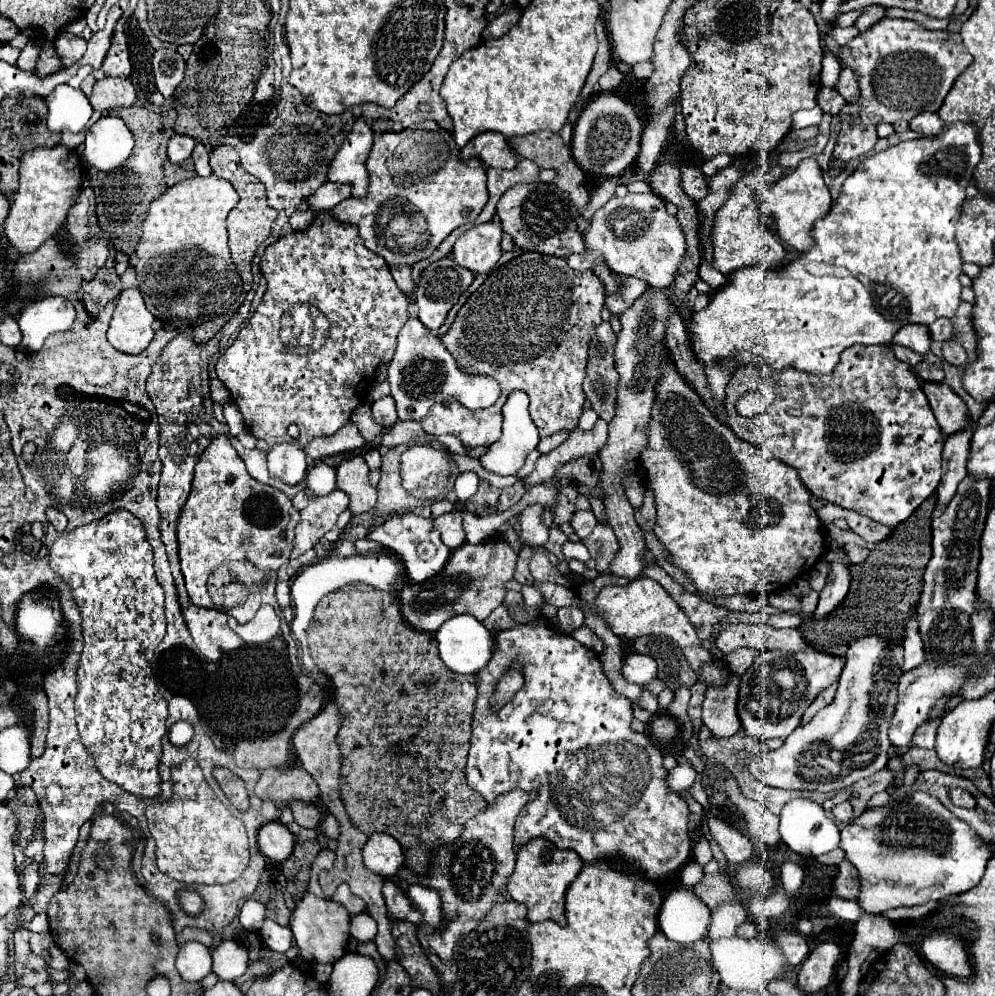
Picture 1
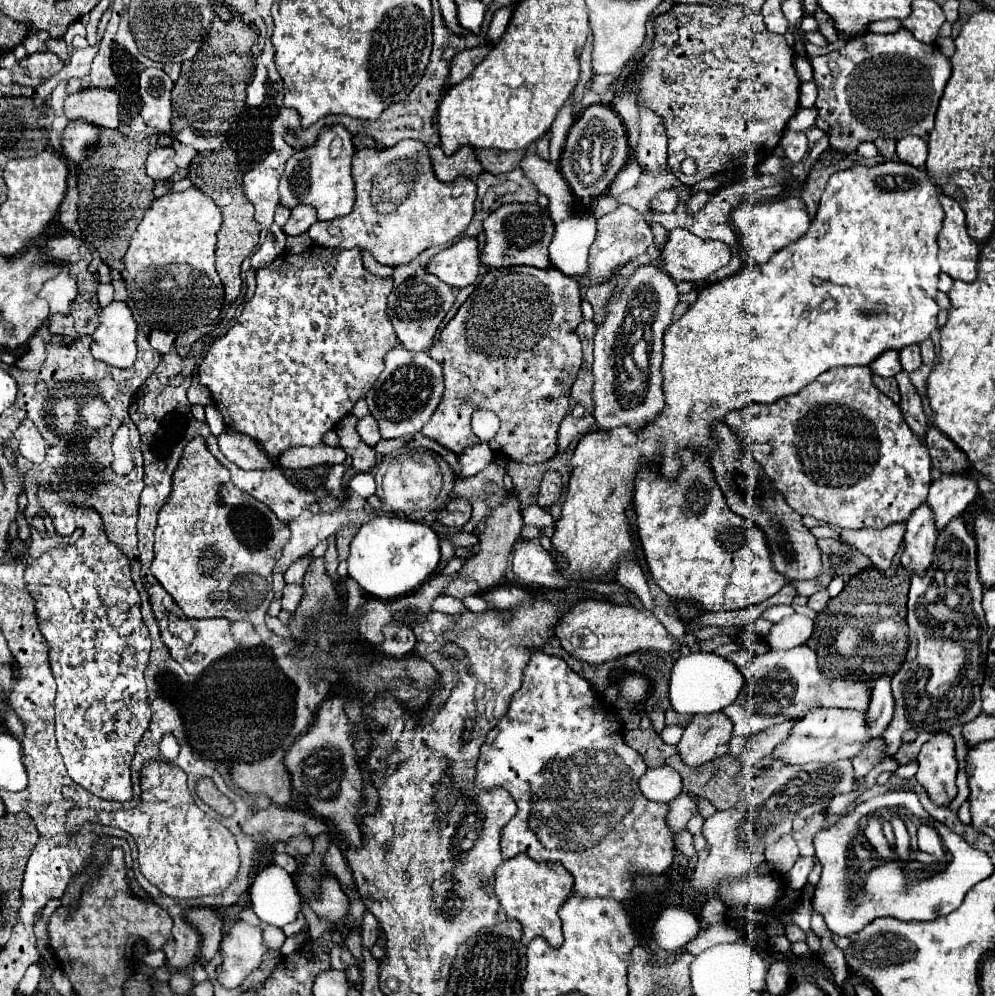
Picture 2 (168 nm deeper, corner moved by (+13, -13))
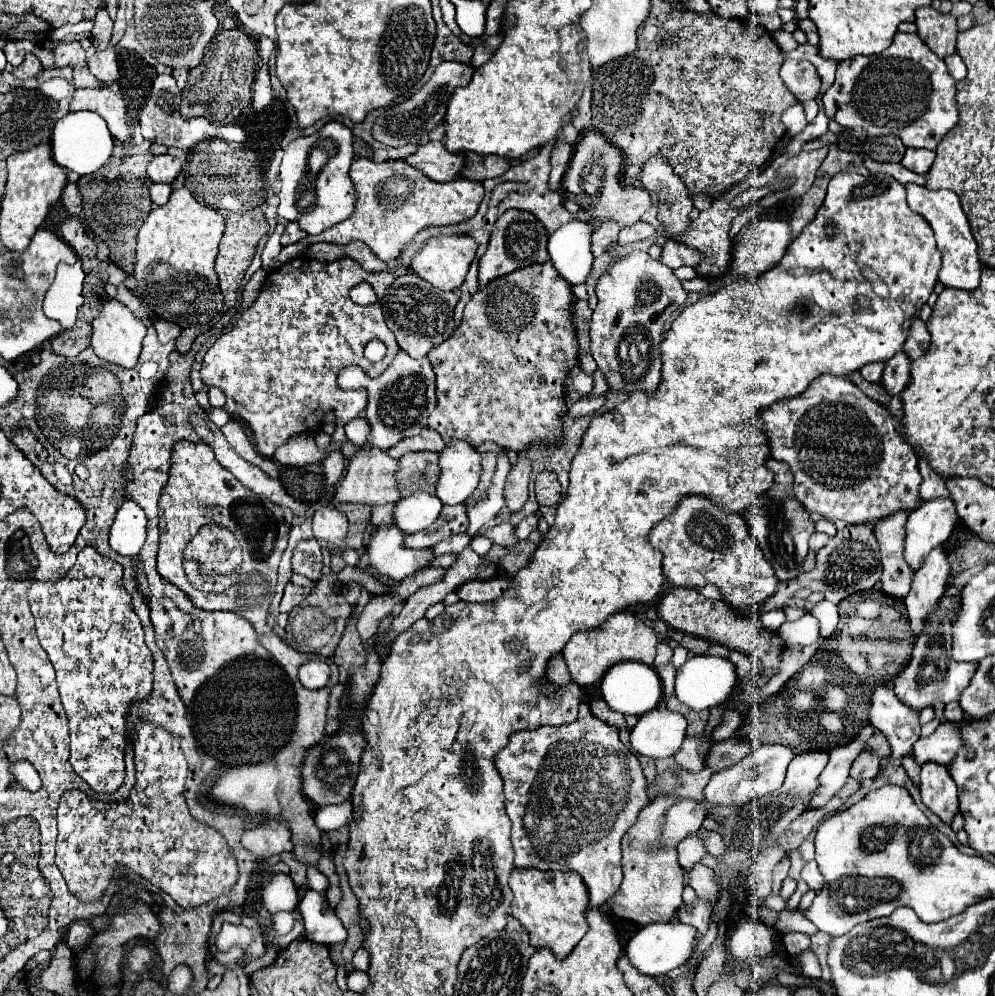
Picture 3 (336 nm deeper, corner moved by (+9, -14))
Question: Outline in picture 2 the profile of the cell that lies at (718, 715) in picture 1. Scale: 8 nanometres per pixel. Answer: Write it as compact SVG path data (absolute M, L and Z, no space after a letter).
M723 713L695 715L693 721L685 727L681 741L677 743L677 753L683 763L699 767L707 761L713 761L719 755L729 751L731 739L731 721Z

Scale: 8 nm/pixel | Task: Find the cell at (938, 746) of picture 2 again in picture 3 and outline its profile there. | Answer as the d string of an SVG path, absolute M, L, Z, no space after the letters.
M923 764L921 766L921 798L925 806L935 812L943 822L951 822L957 804L957 786L951 780L947 766L943 764Z

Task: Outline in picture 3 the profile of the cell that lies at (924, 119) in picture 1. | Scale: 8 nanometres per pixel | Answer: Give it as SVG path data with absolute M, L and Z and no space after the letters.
M907 148L901 164L917 174L927 174L931 164L935 160L935 152L933 150L925 150L925 148Z

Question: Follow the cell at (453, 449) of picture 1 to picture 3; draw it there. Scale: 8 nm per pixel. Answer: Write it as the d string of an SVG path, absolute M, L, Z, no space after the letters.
M427 428L427 432L423 430L419 436L401 440L397 446L389 448L387 454L389 454L391 458L397 460L397 458L401 458L405 452L417 452L417 450L433 450L433 452L441 452L441 450L443 450L443 444L445 444L445 442L441 440L441 436L439 436L435 430Z

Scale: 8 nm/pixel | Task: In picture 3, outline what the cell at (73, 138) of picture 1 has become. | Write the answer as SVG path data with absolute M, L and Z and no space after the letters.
M107 86L75 90L73 100L69 102L69 110L97 112L107 122L113 138L123 142L129 136L129 128L127 128L127 120L125 120L125 114L127 114L125 102L119 94L111 92Z

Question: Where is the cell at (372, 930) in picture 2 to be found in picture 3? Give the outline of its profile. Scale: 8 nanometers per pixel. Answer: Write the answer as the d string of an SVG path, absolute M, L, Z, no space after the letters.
M361 946L357 952L355 952L355 956L353 956L353 968L355 970L367 970L367 964L369 964L371 960L369 960L369 956L367 956L367 950Z

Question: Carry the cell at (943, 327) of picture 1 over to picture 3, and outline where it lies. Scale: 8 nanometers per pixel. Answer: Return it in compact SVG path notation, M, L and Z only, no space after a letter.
M899 352L899 356L887 360L881 384L887 388L889 394L899 394L909 384L911 376L909 370L911 370L911 358L905 352Z

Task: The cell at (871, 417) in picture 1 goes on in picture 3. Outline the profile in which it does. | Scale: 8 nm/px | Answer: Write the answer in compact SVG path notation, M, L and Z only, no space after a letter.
M819 376L803 394L785 400L785 404L791 412L791 420L785 428L769 432L761 416L757 416L755 422L767 436L771 458L789 464L795 498L809 514L819 514L827 520L843 520L847 524L867 524L895 514L897 510L911 512L919 506L921 474L917 456L903 434L901 418L893 416L887 406L863 394L861 388L845 376Z

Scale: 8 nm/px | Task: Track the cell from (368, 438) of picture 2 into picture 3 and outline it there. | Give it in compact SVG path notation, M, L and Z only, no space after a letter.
M355 418L351 422L345 424L345 434L347 438L357 444L357 446L365 446L367 444L367 436L371 434L371 426L367 424L365 418Z

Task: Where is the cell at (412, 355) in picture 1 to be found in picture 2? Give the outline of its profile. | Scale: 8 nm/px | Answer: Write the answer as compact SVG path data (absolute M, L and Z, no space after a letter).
M399 345L385 355L383 373L379 375L371 391L365 395L369 413L375 417L383 439L395 439L421 431L421 427L431 419L441 397L443 397L441 365L433 361L429 353L407 351Z

